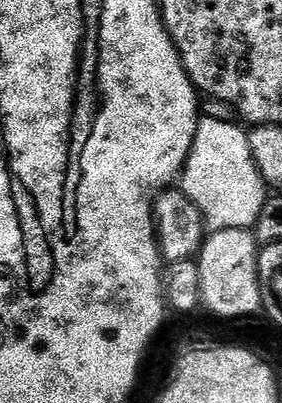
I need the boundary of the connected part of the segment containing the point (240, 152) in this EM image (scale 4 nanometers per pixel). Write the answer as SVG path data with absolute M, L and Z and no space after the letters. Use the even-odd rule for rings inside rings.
M203 117L198 123L198 130L194 133L194 143L190 154L186 158L186 168L180 175L180 189L196 204L202 214L203 223L211 231L240 228L250 230L256 224L260 212L264 208L266 198L254 198L254 186L246 182L246 162L248 166L248 134L241 125L234 122L221 122Z

